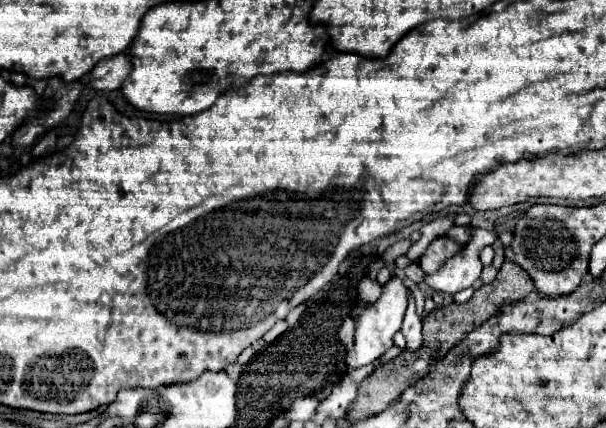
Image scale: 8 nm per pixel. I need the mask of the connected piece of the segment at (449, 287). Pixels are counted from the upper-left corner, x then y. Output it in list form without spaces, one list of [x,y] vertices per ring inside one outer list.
[[[473,229],[473,239],[469,241],[467,247],[449,261],[443,263],[443,267],[437,273],[431,273],[425,277],[425,283],[433,287],[435,291],[441,293],[451,293],[455,295],[457,291],[471,287],[479,275],[481,275],[481,261],[479,261],[479,251],[485,245],[493,245],[499,239],[499,233],[495,229]]]

